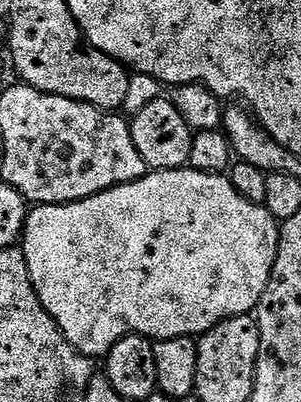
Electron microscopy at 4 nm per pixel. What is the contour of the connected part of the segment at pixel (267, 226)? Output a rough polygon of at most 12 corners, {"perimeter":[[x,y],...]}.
{"perimeter":[[191,166],[29,211],[70,346],[255,313],[280,224]]}

